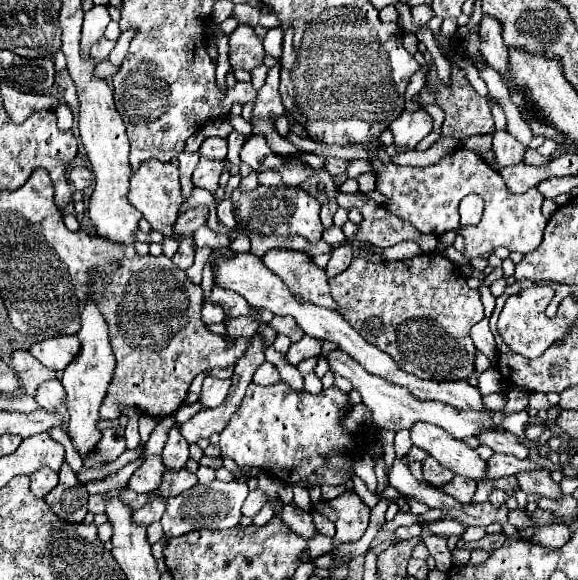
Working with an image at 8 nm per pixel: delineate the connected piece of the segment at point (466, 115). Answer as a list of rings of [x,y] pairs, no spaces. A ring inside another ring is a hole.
[[[451,65],[451,87],[445,87],[439,79],[437,79],[437,73],[435,73],[435,67],[429,69],[427,73],[427,79],[433,81],[437,85],[437,91],[435,93],[429,93],[429,91],[421,91],[421,105],[427,105],[427,103],[437,103],[443,111],[445,111],[445,123],[441,125],[441,131],[443,135],[447,137],[455,137],[455,139],[465,139],[469,135],[481,135],[481,133],[493,133],[493,117],[491,117],[491,107],[487,103],[487,99],[479,97],[475,93],[475,89],[469,85],[467,77],[465,77],[465,71],[459,69],[457,65]]]

